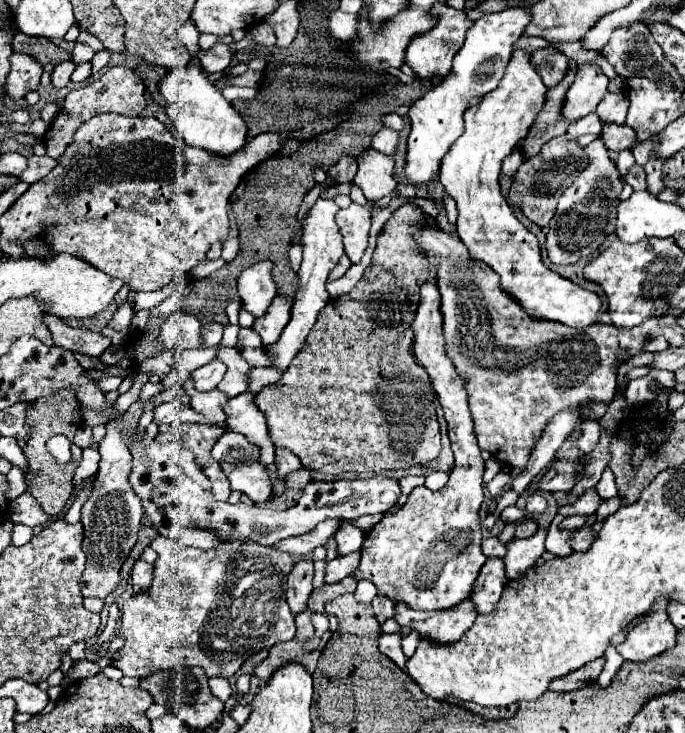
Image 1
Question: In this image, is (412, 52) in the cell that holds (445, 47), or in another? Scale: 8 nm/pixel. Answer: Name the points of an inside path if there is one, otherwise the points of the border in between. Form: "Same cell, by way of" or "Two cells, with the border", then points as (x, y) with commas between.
Same cell, by way of (416, 54)

